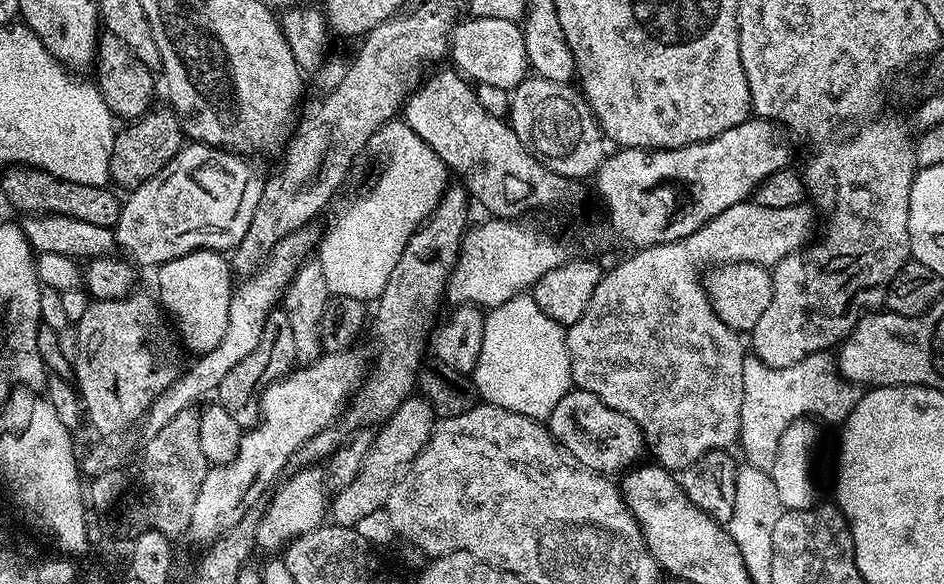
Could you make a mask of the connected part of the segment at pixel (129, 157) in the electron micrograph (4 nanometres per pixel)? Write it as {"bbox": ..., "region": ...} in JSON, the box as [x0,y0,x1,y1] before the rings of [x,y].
{"bbox":[107,107,186,190],"region":[[[153,107],[139,120],[131,121],[121,127],[116,134],[116,141],[110,154],[110,170],[107,175],[117,184],[117,189],[131,190],[142,182],[154,178],[158,170],[162,170],[178,154],[186,143],[186,137],[180,128],[180,119],[176,117],[171,107]]]}

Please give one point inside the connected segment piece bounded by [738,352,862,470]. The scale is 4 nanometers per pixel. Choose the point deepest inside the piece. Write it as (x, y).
(772, 398)

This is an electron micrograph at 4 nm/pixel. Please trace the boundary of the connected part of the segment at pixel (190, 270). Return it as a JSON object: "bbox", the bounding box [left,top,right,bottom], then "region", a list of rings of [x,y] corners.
{"bbox":[156,249,234,355],"region":[[[200,249],[171,260],[158,269],[156,294],[163,311],[172,318],[182,336],[183,347],[204,355],[218,346],[229,321],[230,302],[234,295],[234,273],[223,253]]]}

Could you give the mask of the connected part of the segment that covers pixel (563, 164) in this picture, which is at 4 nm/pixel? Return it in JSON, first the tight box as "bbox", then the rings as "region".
{"bbox":[507,74,606,182],"region":[[[532,74],[517,88],[511,89],[510,99],[507,119],[522,146],[526,146],[538,162],[573,182],[579,182],[583,176],[591,177],[600,169],[606,159],[606,137],[600,131],[588,101],[571,83],[550,82]]]}

